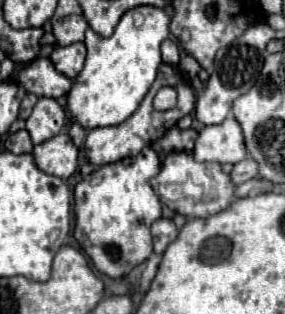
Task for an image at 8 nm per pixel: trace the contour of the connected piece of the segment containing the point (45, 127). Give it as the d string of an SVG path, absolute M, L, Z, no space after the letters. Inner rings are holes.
M42 97L34 105L32 115L26 119L26 131L30 133L32 143L40 145L48 141L48 137L62 133L64 121L66 121L66 111L58 105L58 101Z

